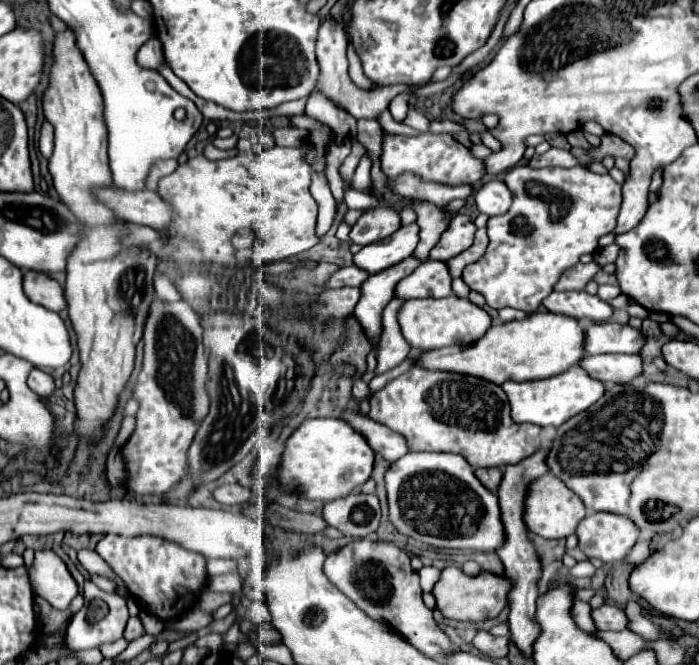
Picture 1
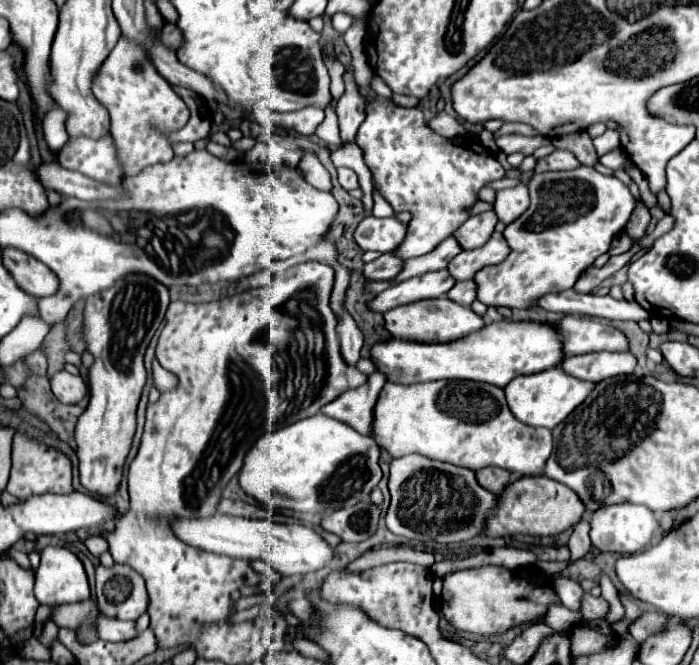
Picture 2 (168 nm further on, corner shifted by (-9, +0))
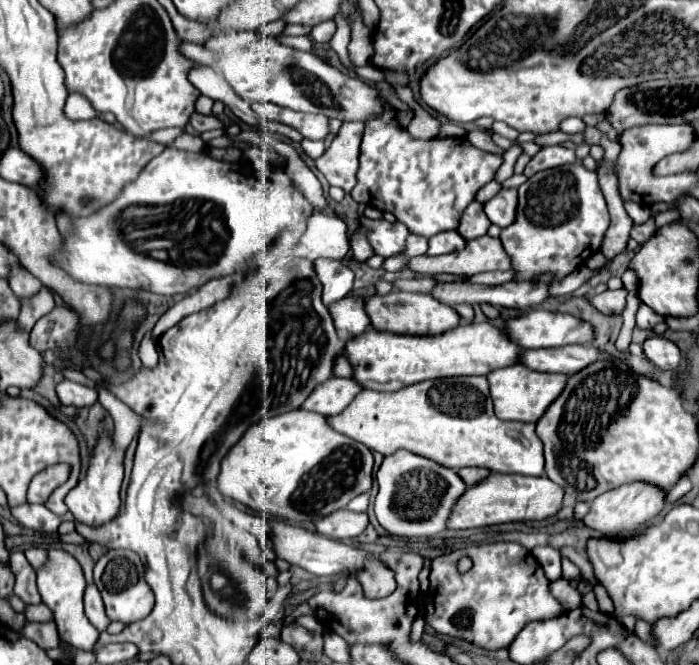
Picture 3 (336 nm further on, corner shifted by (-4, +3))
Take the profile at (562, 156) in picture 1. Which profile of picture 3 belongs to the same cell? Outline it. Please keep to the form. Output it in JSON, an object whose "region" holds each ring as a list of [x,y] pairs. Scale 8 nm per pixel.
{"region":[[[547,145],[547,147],[541,147],[541,151],[527,163],[523,173],[525,173],[525,177],[531,177],[537,171],[545,171],[545,169],[559,167],[559,165],[573,163],[573,161],[575,161],[573,149],[563,147],[563,145]]]}

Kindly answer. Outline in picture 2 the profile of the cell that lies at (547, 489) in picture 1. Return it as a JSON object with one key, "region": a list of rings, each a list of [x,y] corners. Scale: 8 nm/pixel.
{"region":[[[524,476],[506,486],[500,494],[498,508],[494,516],[490,516],[490,524],[486,526],[486,536],[510,536],[510,534],[530,534],[530,536],[554,536],[572,526],[576,526],[586,508],[578,494],[564,484],[550,480],[548,476]]]}

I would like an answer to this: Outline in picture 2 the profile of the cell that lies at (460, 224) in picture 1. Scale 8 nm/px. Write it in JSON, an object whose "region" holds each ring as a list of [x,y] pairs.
{"region":[[[494,210],[470,216],[462,228],[458,228],[458,232],[454,232],[454,238],[458,240],[458,244],[462,246],[462,250],[474,250],[486,244],[486,240],[490,238],[490,234],[494,232],[498,218],[494,214]]]}

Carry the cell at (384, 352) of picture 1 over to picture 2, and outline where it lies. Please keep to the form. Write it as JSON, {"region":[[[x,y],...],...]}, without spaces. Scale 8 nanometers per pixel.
{"region":[[[374,372],[364,386],[346,390],[334,402],[326,404],[322,414],[350,424],[362,436],[374,436],[374,406],[384,384],[386,376],[382,376],[382,372]]]}

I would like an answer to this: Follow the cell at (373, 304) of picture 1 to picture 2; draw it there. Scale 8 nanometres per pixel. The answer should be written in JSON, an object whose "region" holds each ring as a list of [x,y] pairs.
{"region":[[[448,236],[446,240],[442,240],[432,252],[424,254],[424,256],[418,256],[418,258],[410,258],[410,260],[404,260],[404,268],[402,272],[392,280],[392,284],[398,284],[400,280],[408,280],[412,276],[420,276],[420,274],[426,274],[426,272],[434,272],[434,270],[442,270],[448,266],[448,262],[458,254],[462,252],[462,248],[458,246],[458,242]]]}

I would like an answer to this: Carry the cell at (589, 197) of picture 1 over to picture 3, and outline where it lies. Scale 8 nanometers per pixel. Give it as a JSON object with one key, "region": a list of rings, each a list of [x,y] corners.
{"region":[[[567,163],[565,167],[553,167],[539,171],[519,187],[519,207],[513,225],[505,227],[499,235],[505,253],[513,259],[517,281],[533,281],[543,273],[553,273],[555,279],[563,279],[577,267],[581,267],[601,247],[603,235],[609,227],[609,213],[603,193],[599,189],[597,173],[587,171],[581,163]]]}

